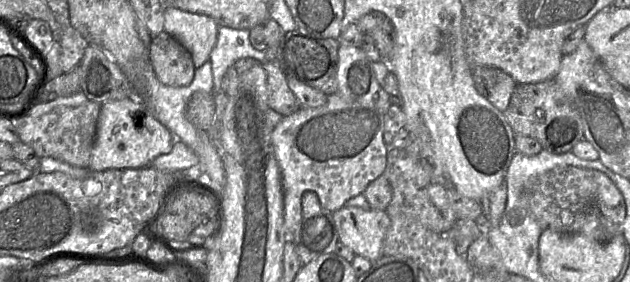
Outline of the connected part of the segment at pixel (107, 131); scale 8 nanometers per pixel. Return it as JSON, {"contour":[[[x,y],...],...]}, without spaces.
{"contour":[[[122,99],[101,105],[88,168],[134,169],[151,164],[158,156],[172,151],[177,138],[139,100]]]}

